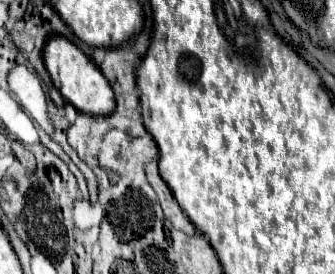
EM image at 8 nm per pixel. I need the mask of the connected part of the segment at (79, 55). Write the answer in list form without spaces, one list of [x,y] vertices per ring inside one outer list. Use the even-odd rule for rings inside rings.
[[[61,35],[51,37],[43,49],[43,61],[51,75],[53,85],[59,89],[63,99],[71,103],[75,109],[87,115],[105,115],[113,109],[113,91],[109,89],[109,83],[101,77],[101,71],[97,69],[97,65],[71,41],[67,41]]]

